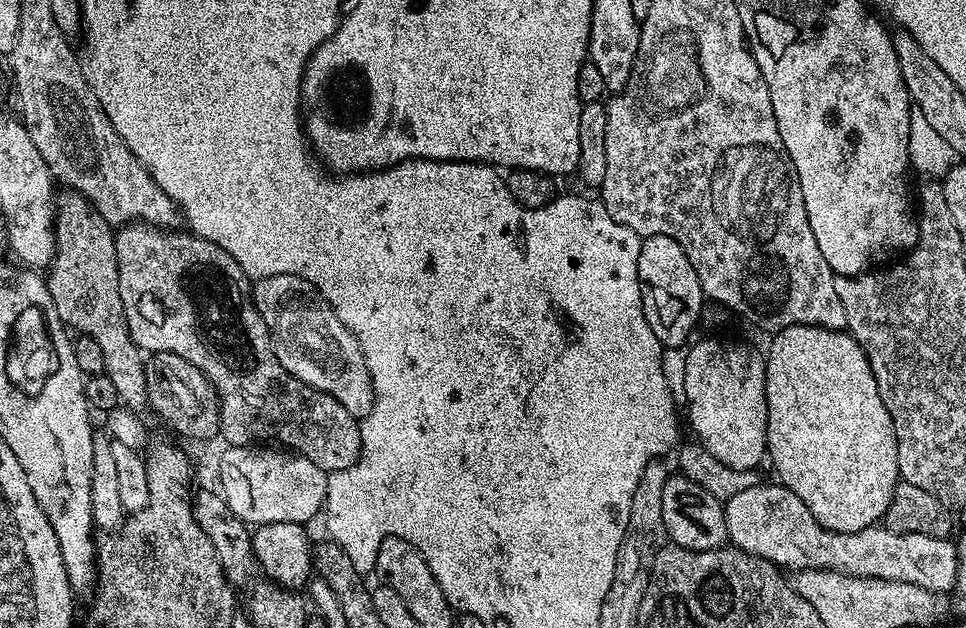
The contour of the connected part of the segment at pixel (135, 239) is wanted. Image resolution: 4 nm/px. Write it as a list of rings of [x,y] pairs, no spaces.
[[[129,222],[115,233],[118,294],[122,298],[122,310],[126,314],[126,326],[130,330],[130,338],[145,353],[173,352],[178,354],[178,358],[186,358],[186,362],[194,362],[194,366],[198,366],[198,370],[202,370],[202,374],[206,374],[206,378],[214,386],[216,396],[220,399],[218,436],[221,441],[225,440],[223,442],[225,445],[252,446],[257,442],[275,442],[277,445],[291,450],[297,456],[304,456],[310,462],[314,462],[314,466],[318,466],[329,474],[354,466],[356,459],[360,456],[360,426],[357,417],[352,416],[350,410],[346,410],[346,406],[342,406],[342,402],[330,398],[330,394],[326,394],[322,390],[314,390],[310,386],[306,386],[306,382],[291,376],[286,370],[286,366],[282,366],[282,362],[278,362],[272,349],[270,330],[266,326],[266,322],[262,322],[262,314],[258,314],[256,304],[252,301],[253,281],[244,273],[242,266],[238,266],[238,262],[234,262],[234,258],[230,258],[230,254],[226,254],[226,250],[222,250],[222,246],[195,235],[191,231],[180,231],[158,228],[154,224]]]

